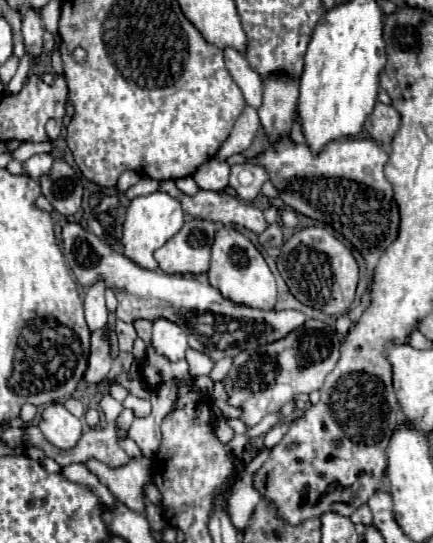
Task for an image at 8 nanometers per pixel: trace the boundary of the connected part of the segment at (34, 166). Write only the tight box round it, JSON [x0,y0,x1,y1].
[23,153,53,179]

